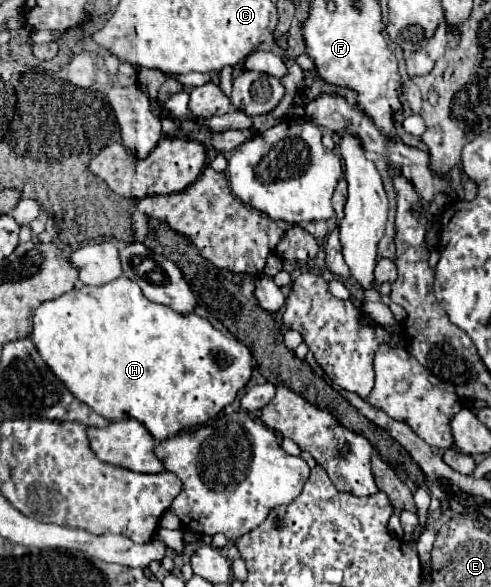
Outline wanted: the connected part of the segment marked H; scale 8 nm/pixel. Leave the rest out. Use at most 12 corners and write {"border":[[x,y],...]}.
{"border":[[127,277],[41,303],[79,401],[157,441],[217,417],[251,353]]}

